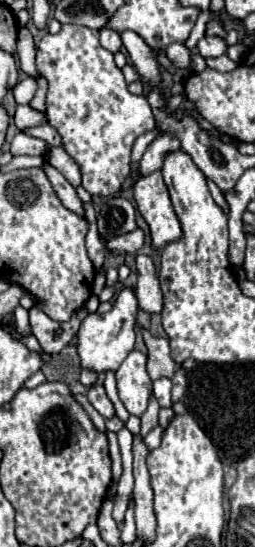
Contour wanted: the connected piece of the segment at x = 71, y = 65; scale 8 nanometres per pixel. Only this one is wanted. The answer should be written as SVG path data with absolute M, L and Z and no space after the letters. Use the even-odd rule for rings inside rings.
M63 24L57 34L45 34L37 46L37 74L47 80L47 122L63 140L65 152L81 170L81 186L91 196L115 196L131 171L131 151L141 134L152 130L156 123L145 96L135 96L127 90L123 72L115 66L113 54L99 44L99 30Z

